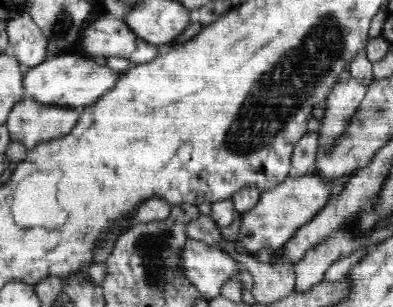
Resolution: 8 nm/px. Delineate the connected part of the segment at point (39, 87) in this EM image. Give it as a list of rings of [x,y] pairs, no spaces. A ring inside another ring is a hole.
[[[54,56],[44,59],[40,64],[24,69],[22,90],[25,98],[45,105],[69,106],[81,109],[94,104],[104,92],[114,85],[122,73],[116,73],[107,65],[97,64],[92,58],[84,56]]]

